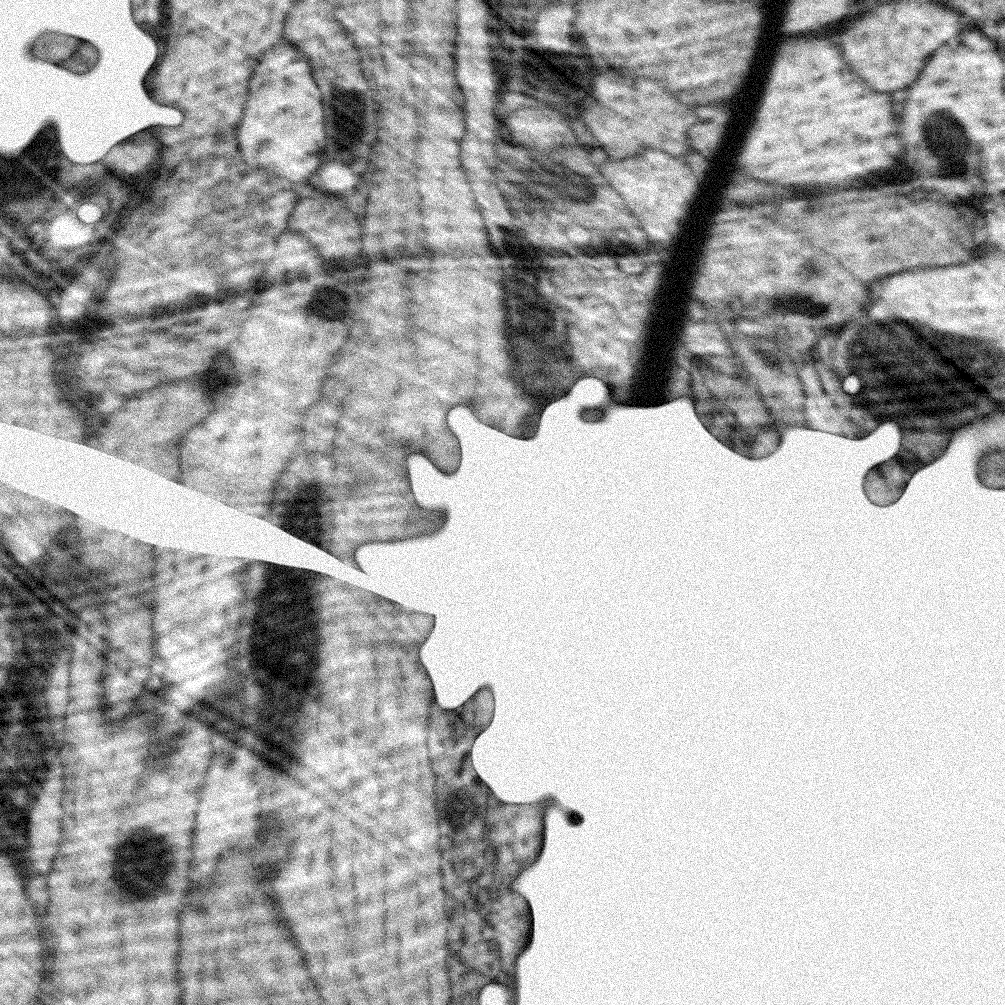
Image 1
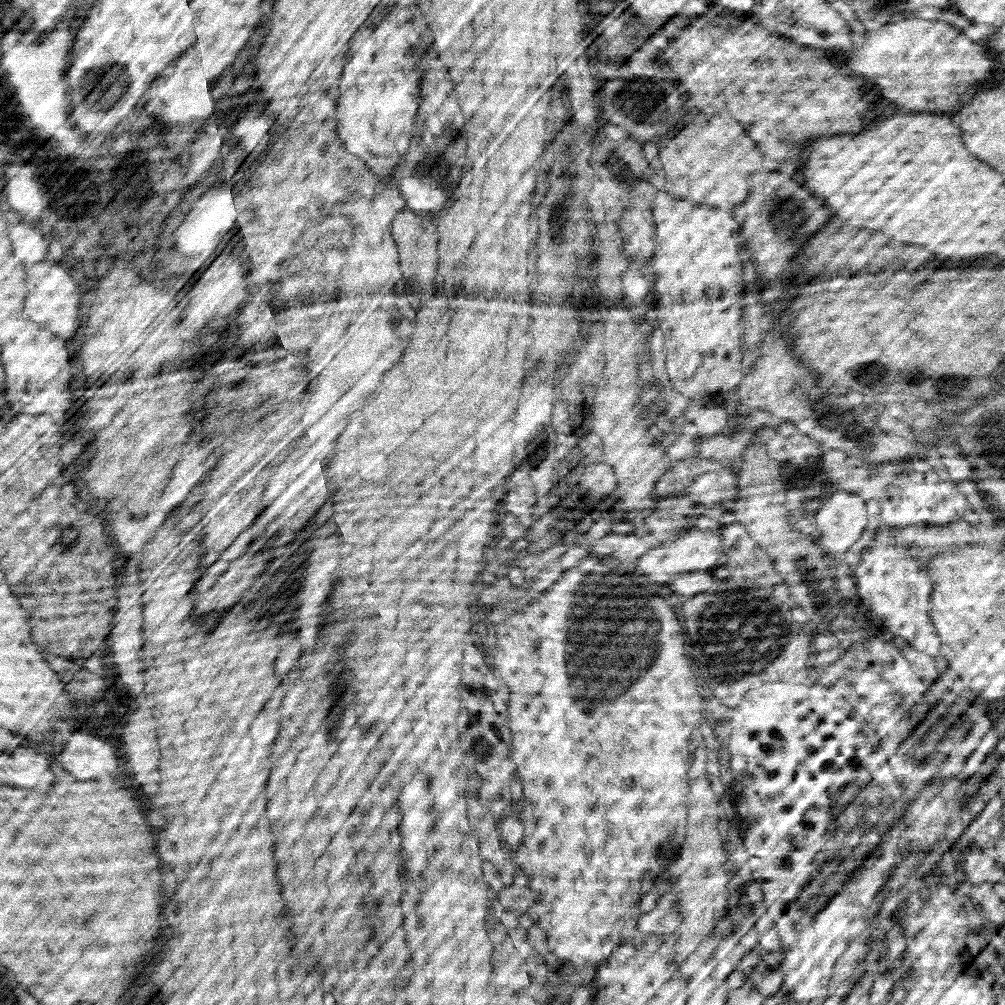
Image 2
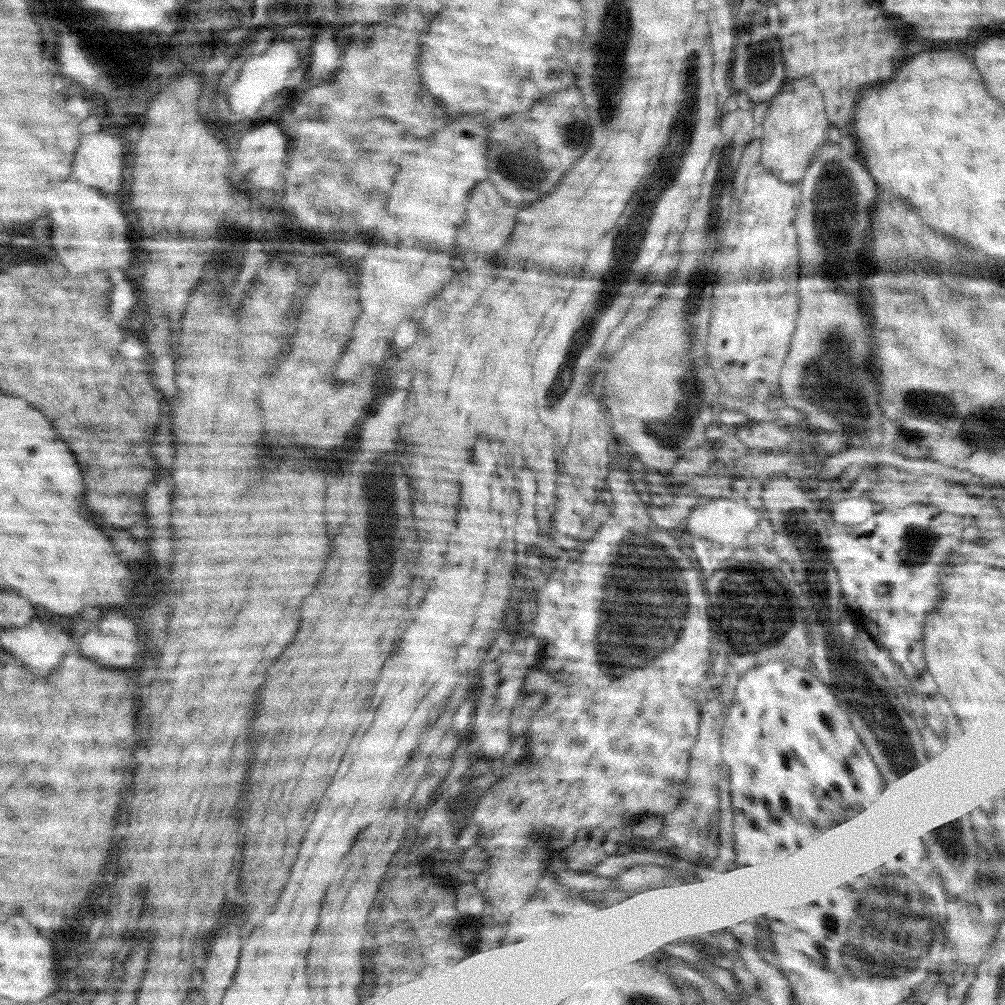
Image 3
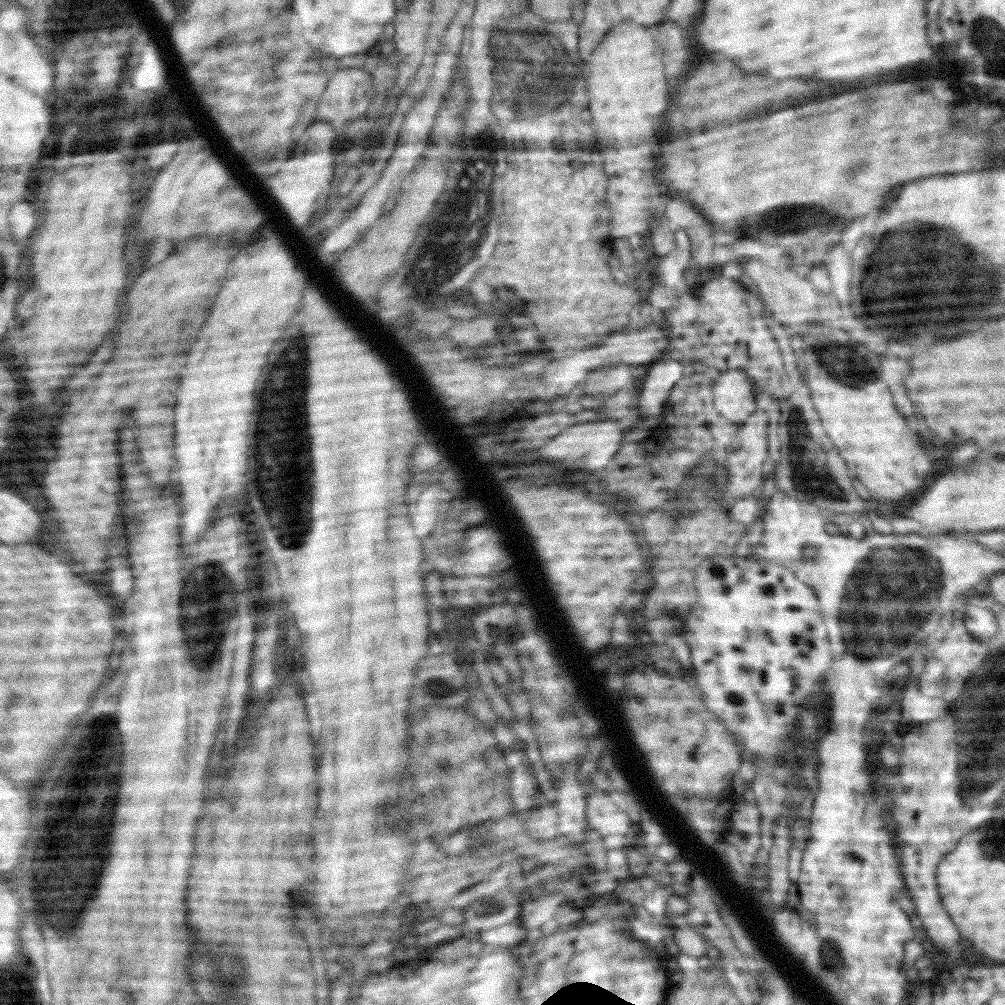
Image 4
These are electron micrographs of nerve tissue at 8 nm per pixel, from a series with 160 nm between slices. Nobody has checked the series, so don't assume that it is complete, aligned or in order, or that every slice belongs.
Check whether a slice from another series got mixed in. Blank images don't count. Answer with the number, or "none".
none

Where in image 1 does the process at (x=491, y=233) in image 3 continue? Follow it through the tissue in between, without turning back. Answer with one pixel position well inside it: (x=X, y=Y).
(x=322, y=220)

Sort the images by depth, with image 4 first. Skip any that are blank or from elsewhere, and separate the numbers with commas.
4, 1, 2, 3

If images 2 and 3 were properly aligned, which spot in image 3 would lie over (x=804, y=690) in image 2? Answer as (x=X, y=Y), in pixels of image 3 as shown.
(x=797, y=688)

